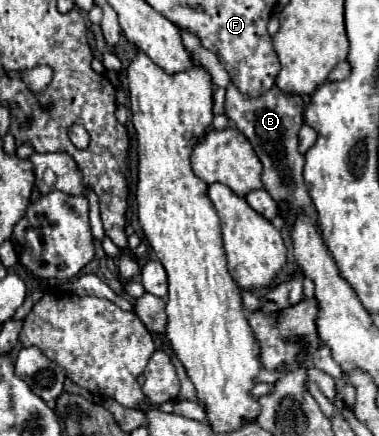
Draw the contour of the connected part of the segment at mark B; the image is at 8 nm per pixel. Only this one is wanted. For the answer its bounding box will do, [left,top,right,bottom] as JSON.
[181,30,311,210]

